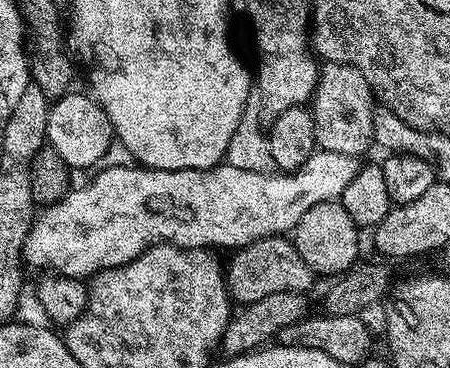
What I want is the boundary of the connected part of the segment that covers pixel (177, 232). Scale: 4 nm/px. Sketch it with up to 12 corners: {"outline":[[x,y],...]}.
{"outline":[[362,164],[291,174],[99,169],[32,221],[29,269],[74,281],[154,244],[295,233]]}

